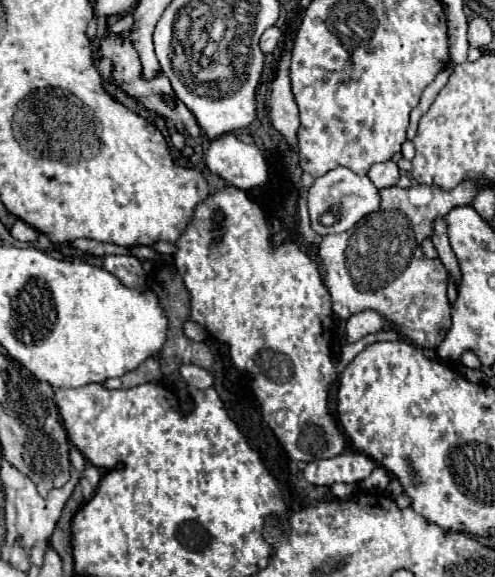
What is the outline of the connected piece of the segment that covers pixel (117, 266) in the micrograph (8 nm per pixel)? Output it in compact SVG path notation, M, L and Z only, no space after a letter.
M111 255L103 259L105 271L113 273L125 287L139 287L145 283L145 271L141 261L129 255Z

